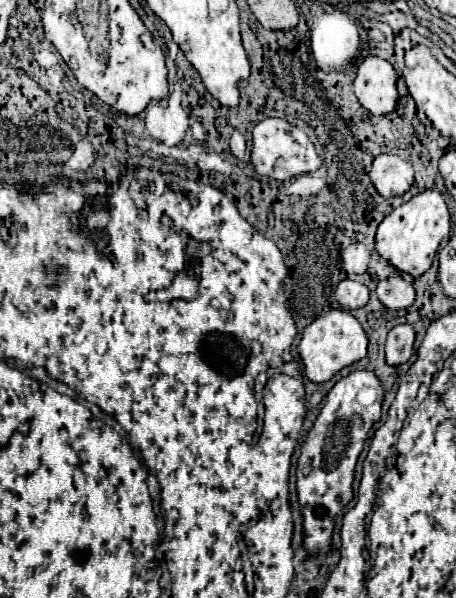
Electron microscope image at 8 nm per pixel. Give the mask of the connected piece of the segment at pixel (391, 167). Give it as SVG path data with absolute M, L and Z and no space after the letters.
M381 154L373 160L369 178L381 196L401 196L413 184L413 166L395 154Z

